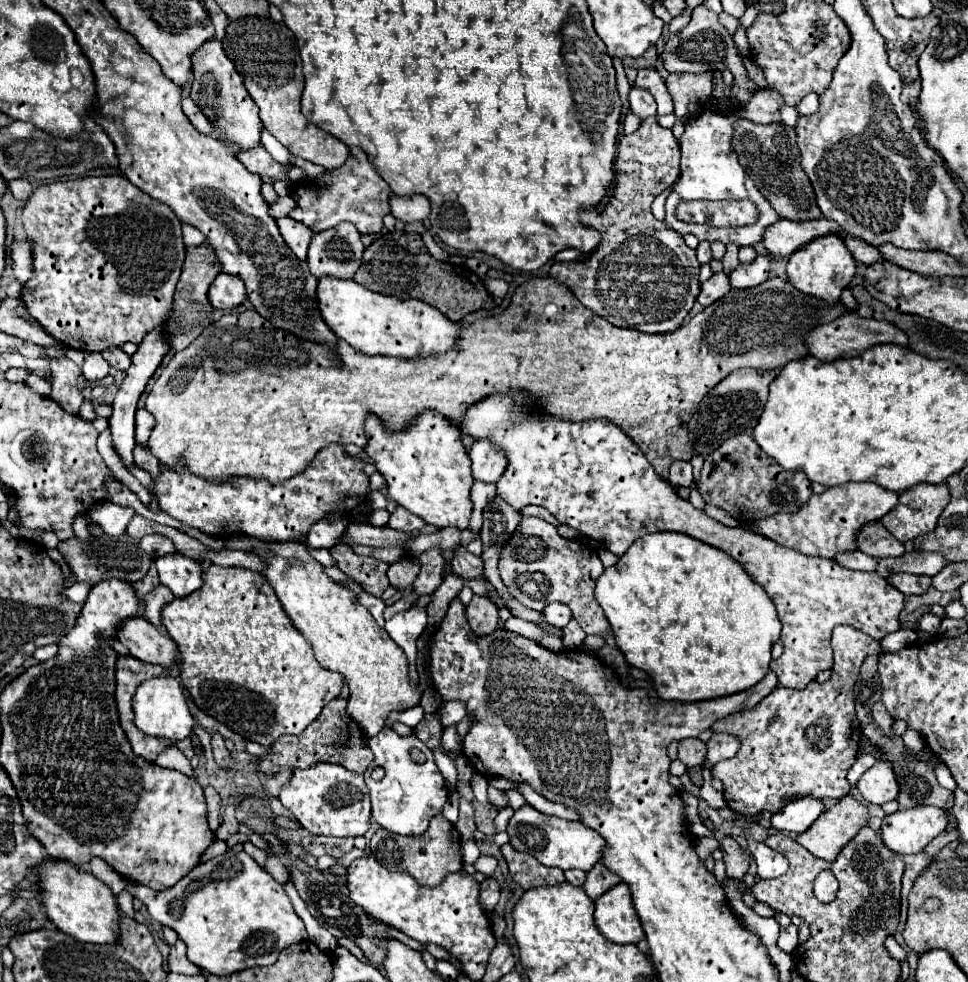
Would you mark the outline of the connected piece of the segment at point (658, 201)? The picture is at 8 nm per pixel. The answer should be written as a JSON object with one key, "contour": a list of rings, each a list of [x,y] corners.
{"contour":[[[675,184],[671,185],[669,188],[664,190],[659,196],[657,196],[651,205],[652,213],[657,220],[662,221],[665,218],[665,201],[667,198],[667,194],[671,192],[674,185]]]}

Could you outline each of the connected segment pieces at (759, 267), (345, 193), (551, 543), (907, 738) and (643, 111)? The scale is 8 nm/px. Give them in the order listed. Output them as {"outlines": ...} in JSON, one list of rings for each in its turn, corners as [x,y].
{"outlines":[[[[757,256],[753,264],[739,264],[731,272],[731,286],[733,288],[753,288],[767,280],[771,268],[771,260],[767,256]]],[[[349,148],[347,162],[337,170],[325,170],[319,178],[305,178],[291,186],[289,196],[295,200],[295,208],[289,212],[293,220],[303,222],[313,232],[329,230],[343,220],[355,224],[361,234],[379,234],[383,230],[383,218],[389,214],[391,188],[377,176],[361,148]]],[[[541,518],[521,520],[521,524],[517,526],[517,532],[511,536],[511,540],[507,542],[507,548],[499,556],[501,580],[517,602],[521,602],[523,606],[527,606],[531,610],[537,610],[537,612],[541,612],[551,602],[561,602],[561,604],[571,608],[573,618],[579,622],[579,626],[587,634],[599,634],[599,636],[605,636],[609,632],[607,618],[605,618],[605,614],[603,614],[603,610],[597,604],[595,594],[593,594],[597,578],[601,576],[603,570],[605,568],[603,568],[603,564],[601,564],[601,560],[595,552],[591,552],[585,544],[581,546],[581,542],[577,542],[577,540],[565,540],[563,536],[559,536],[559,532],[553,524],[549,524]]],[[[907,730],[907,732],[903,734],[903,742],[905,742],[905,746],[907,746],[909,750],[913,750],[913,752],[919,752],[919,750],[925,748],[923,736],[921,736],[919,732],[915,732],[915,730]]],[[[633,86],[629,92],[629,104],[631,104],[631,112],[647,118],[647,116],[655,116],[655,100],[649,92],[645,92],[643,88]]]]}

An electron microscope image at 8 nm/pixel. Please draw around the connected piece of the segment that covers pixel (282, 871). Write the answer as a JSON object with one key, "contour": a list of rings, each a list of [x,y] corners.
{"contour":[[[271,848],[265,849],[268,854],[268,860],[265,865],[265,870],[280,884],[284,884],[289,879],[287,868],[281,863],[278,855],[274,854]]]}

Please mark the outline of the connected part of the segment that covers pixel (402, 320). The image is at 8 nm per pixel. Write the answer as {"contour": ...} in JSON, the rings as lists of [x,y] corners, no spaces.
{"contour":[[[321,276],[317,284],[317,304],[319,314],[325,324],[343,338],[357,352],[375,356],[399,356],[415,358],[419,354],[437,354],[449,350],[457,342],[457,330],[461,324],[445,320],[437,308],[429,308],[421,300],[393,300],[393,296],[375,294],[355,280],[339,280],[331,276]]]}

